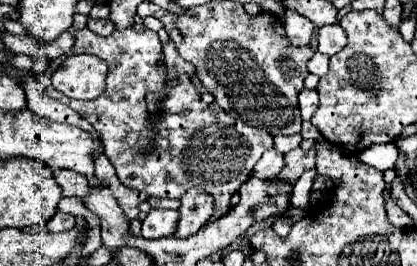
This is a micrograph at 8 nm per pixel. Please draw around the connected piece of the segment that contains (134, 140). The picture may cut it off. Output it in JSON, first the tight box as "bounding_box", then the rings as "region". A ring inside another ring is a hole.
{"bounding_box":[44,26,274,214],"region":[[[130,26],[124,30],[114,30],[110,36],[98,36],[92,30],[82,28],[76,30],[74,38],[76,42],[66,56],[92,54],[104,58],[104,62],[108,64],[104,92],[94,100],[72,100],[60,94],[50,84],[50,74],[66,56],[52,60],[48,70],[44,72],[46,92],[52,98],[68,104],[98,130],[104,144],[104,154],[116,168],[122,184],[150,196],[174,200],[180,200],[192,186],[208,184],[214,198],[214,212],[224,214],[230,208],[232,194],[240,188],[242,182],[250,178],[250,172],[260,156],[266,150],[274,148],[274,138],[266,130],[256,130],[232,118],[226,110],[220,110],[214,104],[204,104],[188,76],[180,78],[176,86],[168,88],[162,102],[162,110],[168,112],[160,116],[156,128],[150,128],[146,122],[144,96],[148,90],[160,90],[166,84],[166,70],[156,66],[156,62],[164,58],[158,34],[150,28],[136,32],[136,28]],[[150,136],[156,138],[154,150],[152,154],[144,154]]]}

